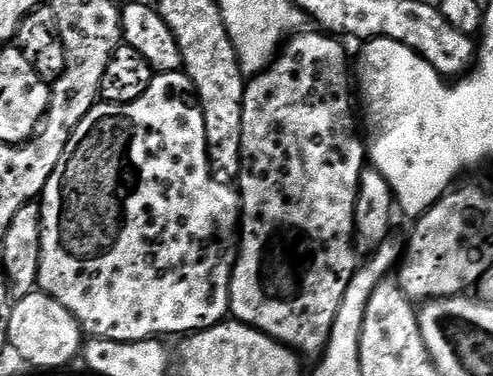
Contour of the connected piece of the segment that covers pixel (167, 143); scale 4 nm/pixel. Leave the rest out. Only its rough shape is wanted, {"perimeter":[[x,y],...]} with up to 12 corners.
{"perimeter":[[184,70],[99,101],[39,196],[86,336],[230,318],[241,197]]}

